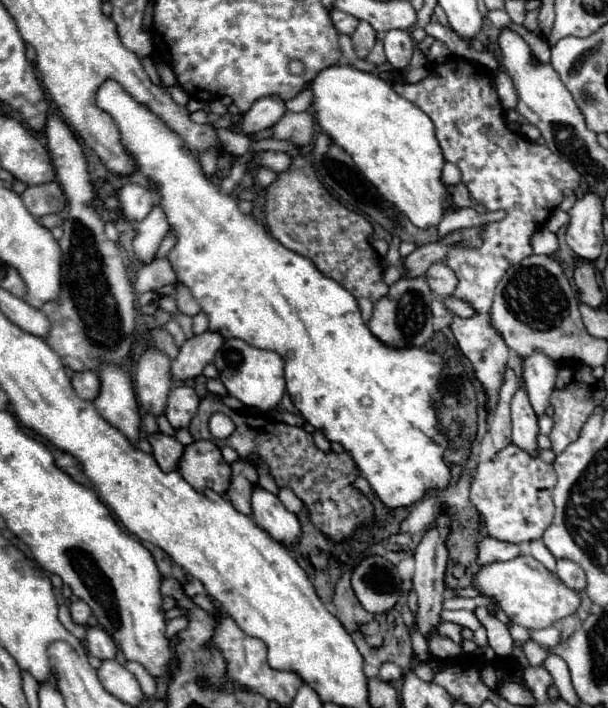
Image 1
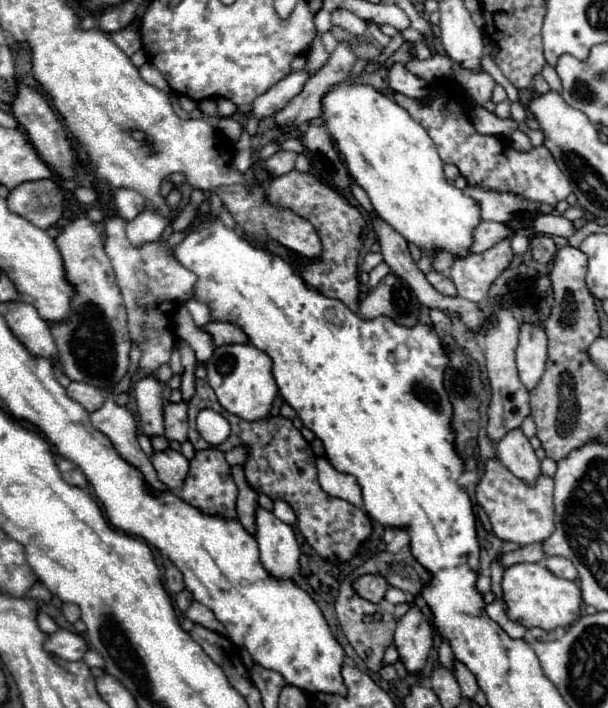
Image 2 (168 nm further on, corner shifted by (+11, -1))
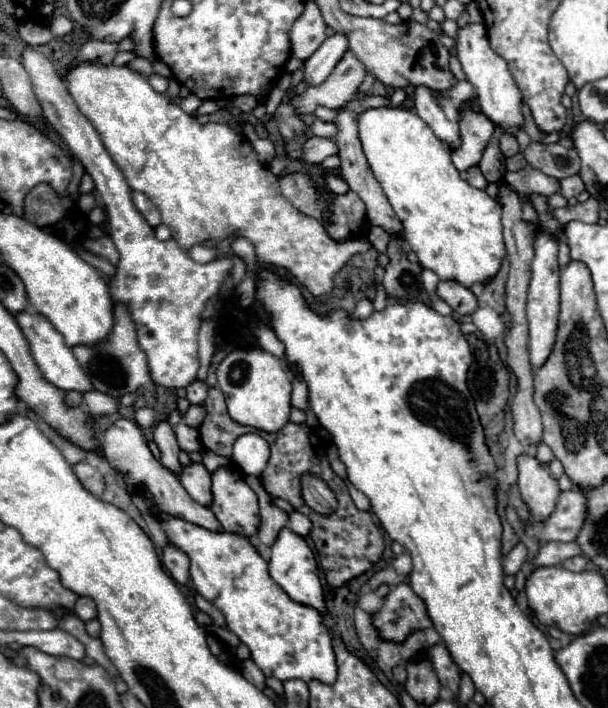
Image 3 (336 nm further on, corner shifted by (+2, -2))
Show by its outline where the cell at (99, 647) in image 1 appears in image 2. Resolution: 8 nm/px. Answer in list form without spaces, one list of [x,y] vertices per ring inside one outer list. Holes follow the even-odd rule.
[[[56,630],[54,634],[48,634],[44,642],[44,650],[62,660],[82,660],[86,648],[84,638],[70,630]]]

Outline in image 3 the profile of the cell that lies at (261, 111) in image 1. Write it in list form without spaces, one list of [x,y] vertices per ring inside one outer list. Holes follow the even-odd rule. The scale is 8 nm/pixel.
[[[333,35],[323,41],[323,45],[305,61],[303,69],[303,81],[307,85],[321,85],[337,65],[337,61],[347,51],[347,37],[345,35]]]

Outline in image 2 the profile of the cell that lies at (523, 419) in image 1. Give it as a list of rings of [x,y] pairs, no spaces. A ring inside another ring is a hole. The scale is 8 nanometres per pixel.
[[[512,430],[512,434],[506,434],[496,444],[496,456],[502,466],[506,466],[516,478],[526,482],[528,486],[534,486],[538,476],[542,474],[534,448],[530,446],[522,430]]]

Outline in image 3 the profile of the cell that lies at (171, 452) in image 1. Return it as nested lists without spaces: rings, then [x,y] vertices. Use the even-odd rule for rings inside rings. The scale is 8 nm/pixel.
[[[189,463],[177,475],[185,491],[201,505],[211,505],[211,475],[203,463]]]

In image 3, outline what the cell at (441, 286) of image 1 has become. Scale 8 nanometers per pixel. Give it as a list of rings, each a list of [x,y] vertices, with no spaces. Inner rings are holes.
[[[439,281],[437,295],[459,315],[469,315],[477,309],[475,295],[457,281]]]

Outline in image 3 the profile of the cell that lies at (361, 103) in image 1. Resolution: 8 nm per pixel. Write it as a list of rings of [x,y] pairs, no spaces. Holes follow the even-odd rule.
[[[379,107],[367,109],[357,115],[359,139],[369,167],[383,187],[395,215],[403,223],[405,241],[417,255],[421,267],[427,267],[439,275],[440,280],[454,280],[465,287],[473,283],[487,283],[493,279],[505,257],[505,245],[501,235],[501,205],[485,191],[479,191],[459,177],[451,161],[451,149],[433,135],[429,125],[413,111],[405,107]]]

